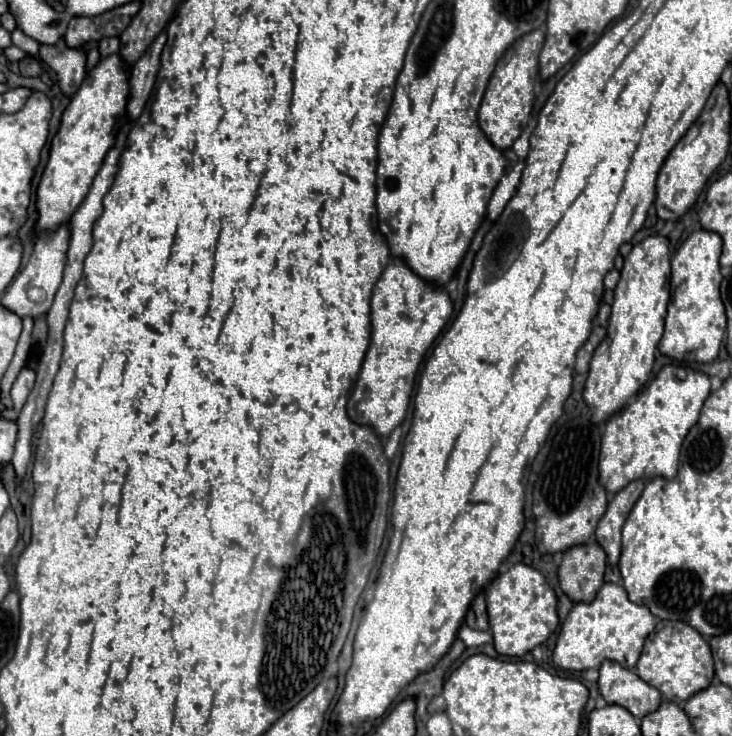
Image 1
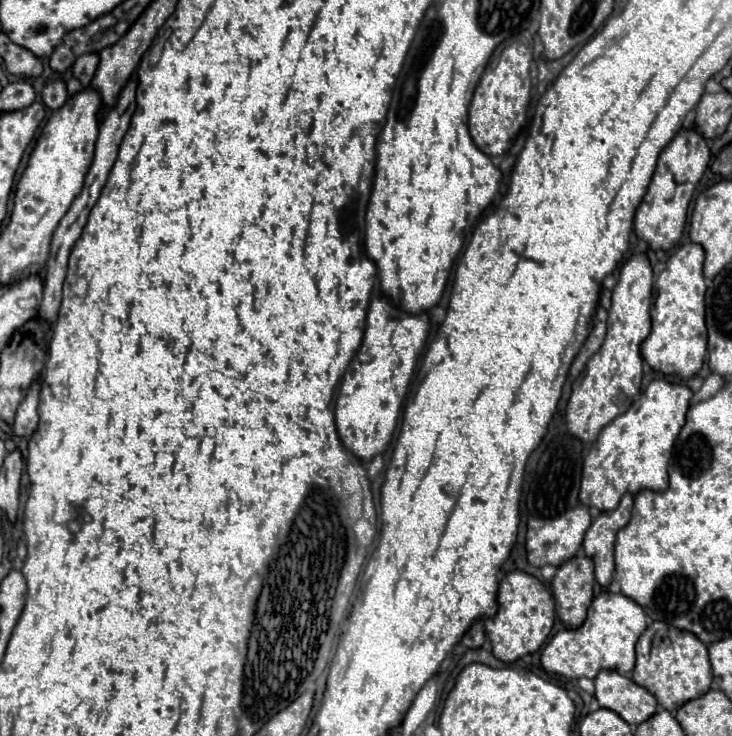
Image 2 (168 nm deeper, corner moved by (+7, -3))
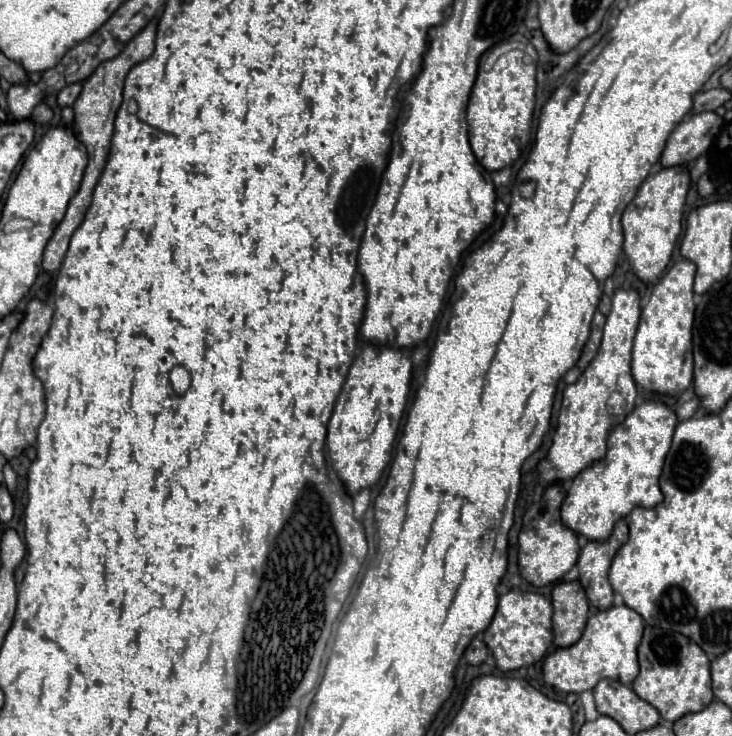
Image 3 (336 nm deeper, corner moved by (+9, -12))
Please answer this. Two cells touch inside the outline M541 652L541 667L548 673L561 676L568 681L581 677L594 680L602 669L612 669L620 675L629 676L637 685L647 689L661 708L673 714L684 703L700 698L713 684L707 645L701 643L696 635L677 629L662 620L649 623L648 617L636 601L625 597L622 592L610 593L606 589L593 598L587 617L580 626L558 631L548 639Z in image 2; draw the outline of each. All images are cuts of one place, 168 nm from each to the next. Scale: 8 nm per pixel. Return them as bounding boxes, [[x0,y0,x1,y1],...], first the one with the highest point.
[[541,589,648,681],[630,621,713,713]]

